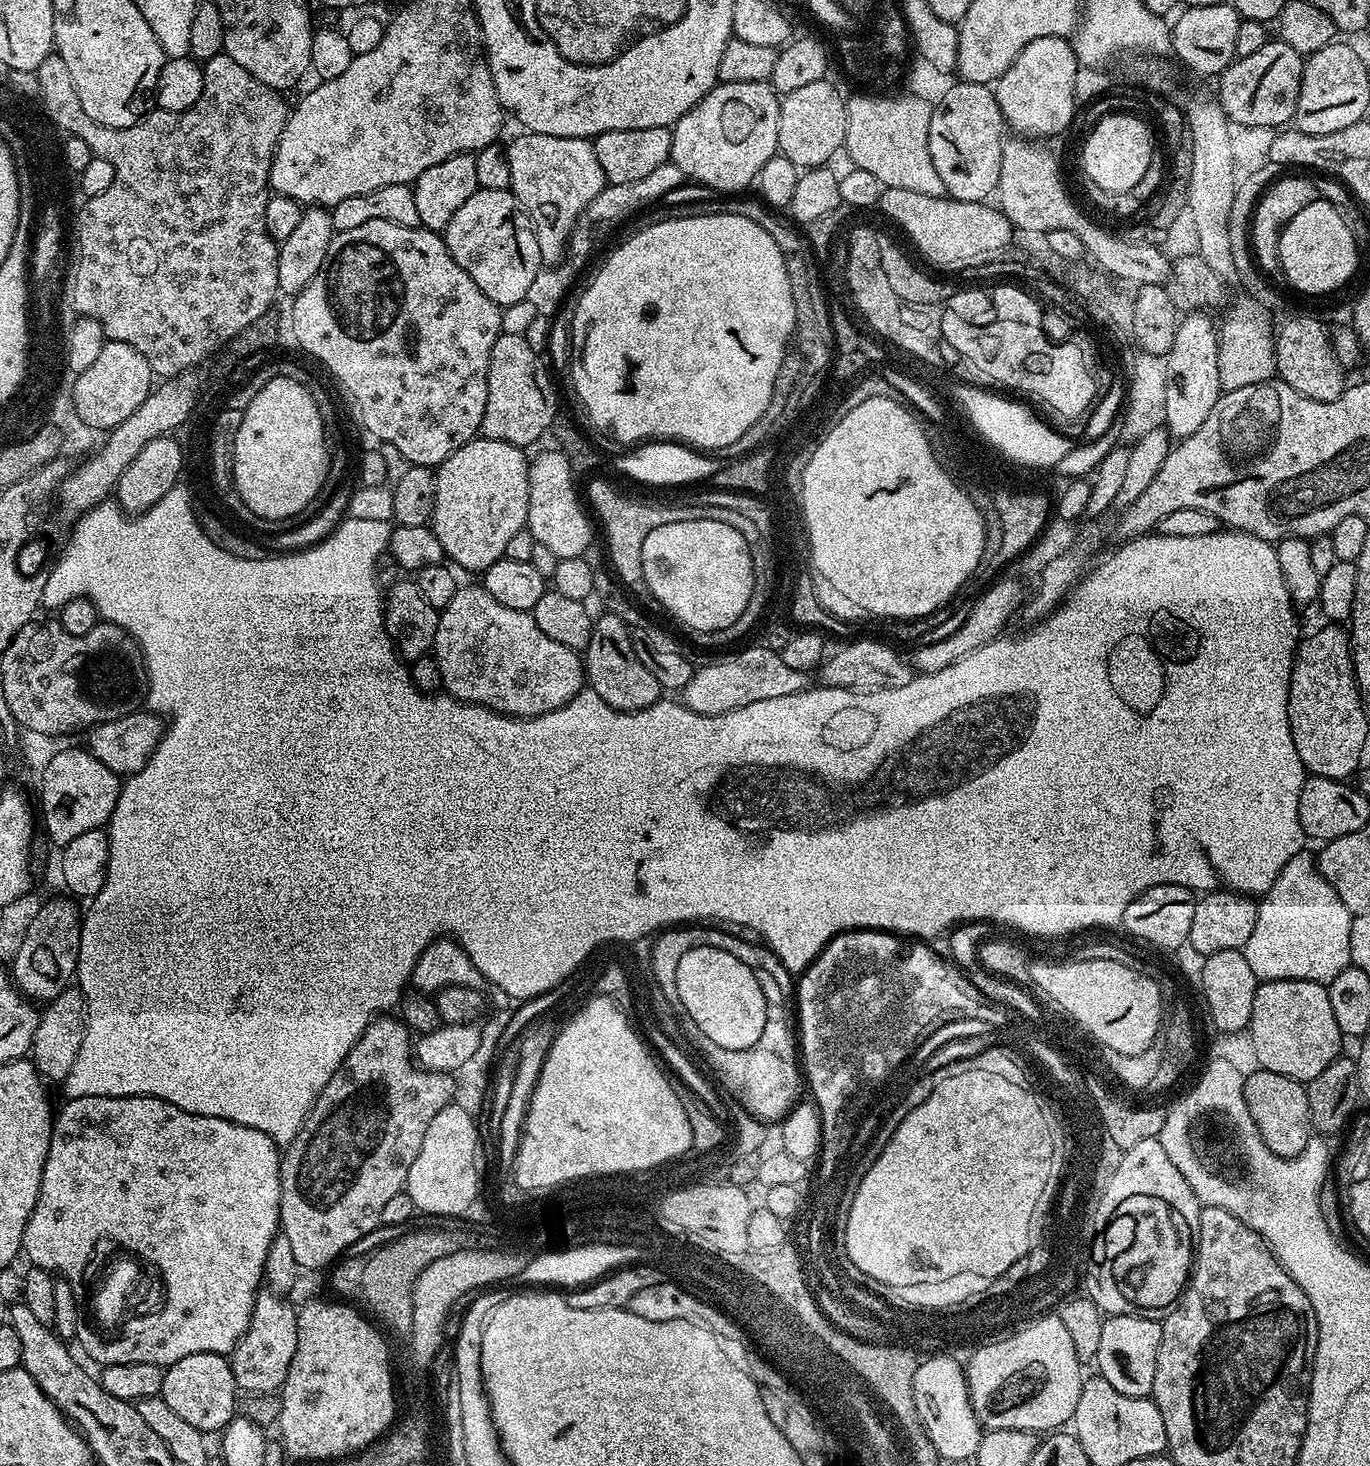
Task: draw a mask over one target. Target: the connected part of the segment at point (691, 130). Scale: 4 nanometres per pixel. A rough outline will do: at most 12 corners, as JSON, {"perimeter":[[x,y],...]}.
{"perimeter":[[769,81],[717,83],[671,127],[671,163],[716,194],[778,149]]}

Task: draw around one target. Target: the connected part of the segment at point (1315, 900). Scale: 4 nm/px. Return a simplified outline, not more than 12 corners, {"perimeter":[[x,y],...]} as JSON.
{"perimeter":[[1294,854],[1242,950],[1257,981],[1327,986],[1353,913]]}

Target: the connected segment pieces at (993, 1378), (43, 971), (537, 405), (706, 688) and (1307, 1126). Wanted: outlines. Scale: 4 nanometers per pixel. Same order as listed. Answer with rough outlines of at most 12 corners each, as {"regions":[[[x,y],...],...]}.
{"regions":[[[1054,1314],[968,1360],[981,1429],[1047,1434],[1082,1365]],[[45,899],[10,961],[33,1002],[76,975],[82,912]],[[501,334],[479,435],[527,449],[557,419],[541,353]],[[744,648],[695,669],[682,689],[713,716],[786,698],[809,673],[778,652]],[[1265,1068],[1244,1076],[1250,1118],[1271,1155],[1313,1131],[1307,1087]]]}

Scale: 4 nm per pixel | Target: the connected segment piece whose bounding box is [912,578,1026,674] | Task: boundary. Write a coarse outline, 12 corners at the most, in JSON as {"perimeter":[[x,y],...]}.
{"perimeter":[[1016,580],[983,590],[949,636],[921,643],[917,673],[946,670],[1003,633],[1026,600]]}

